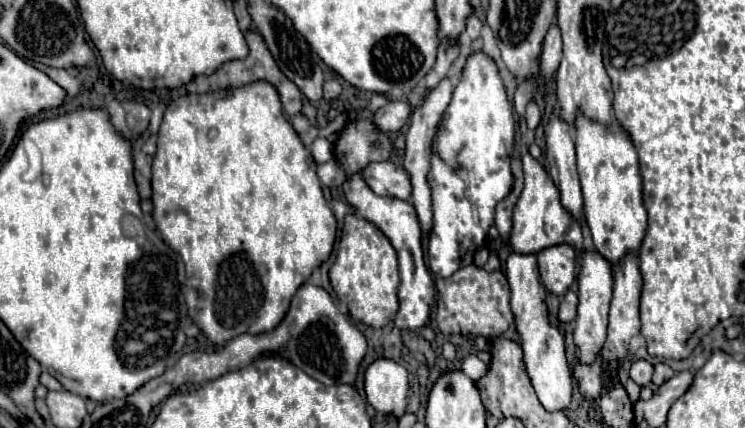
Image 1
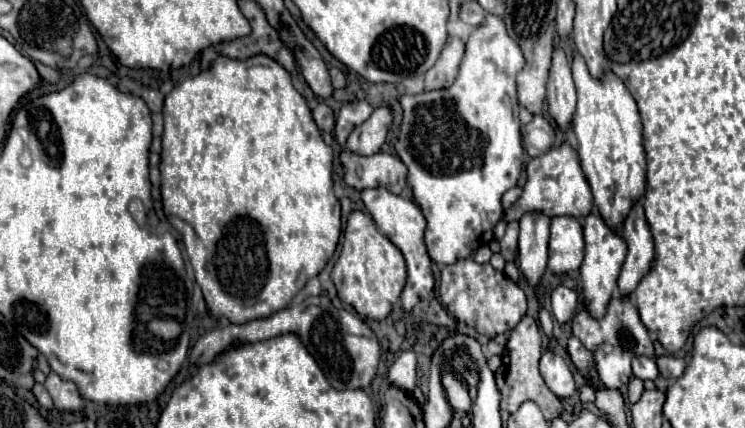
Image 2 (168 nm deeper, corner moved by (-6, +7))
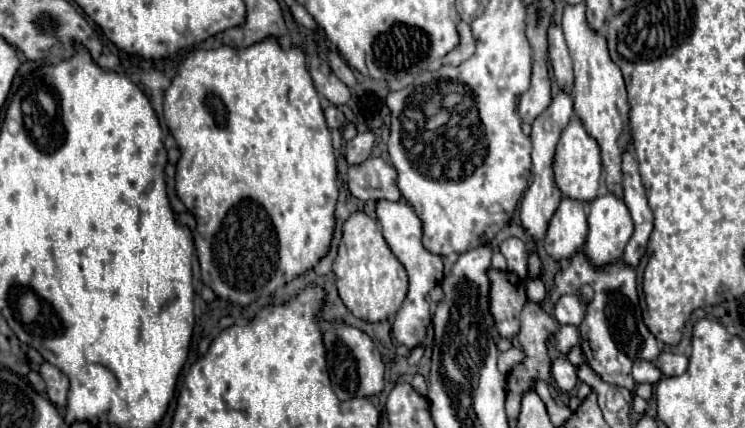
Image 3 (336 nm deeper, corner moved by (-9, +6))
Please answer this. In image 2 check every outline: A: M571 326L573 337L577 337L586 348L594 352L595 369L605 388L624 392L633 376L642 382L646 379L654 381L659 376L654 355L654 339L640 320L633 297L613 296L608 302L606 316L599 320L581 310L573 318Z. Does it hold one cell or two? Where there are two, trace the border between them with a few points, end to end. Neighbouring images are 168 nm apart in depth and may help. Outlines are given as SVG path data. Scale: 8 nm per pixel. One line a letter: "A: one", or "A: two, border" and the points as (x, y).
A: two, border (654, 358), (643, 354), (635, 356), (630, 362), (633, 375)

